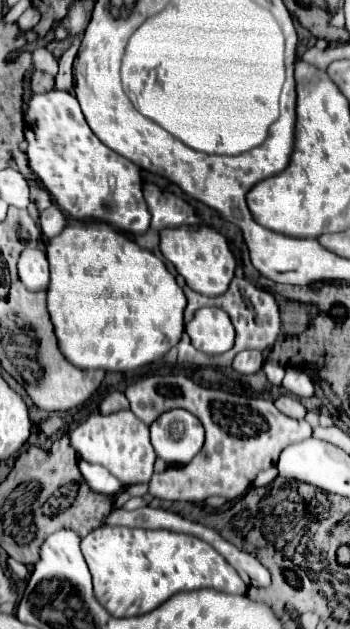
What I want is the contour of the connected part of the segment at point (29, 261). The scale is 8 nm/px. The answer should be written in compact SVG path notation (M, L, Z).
M25 249L21 253L19 279L29 291L45 291L49 287L49 263L41 249Z

